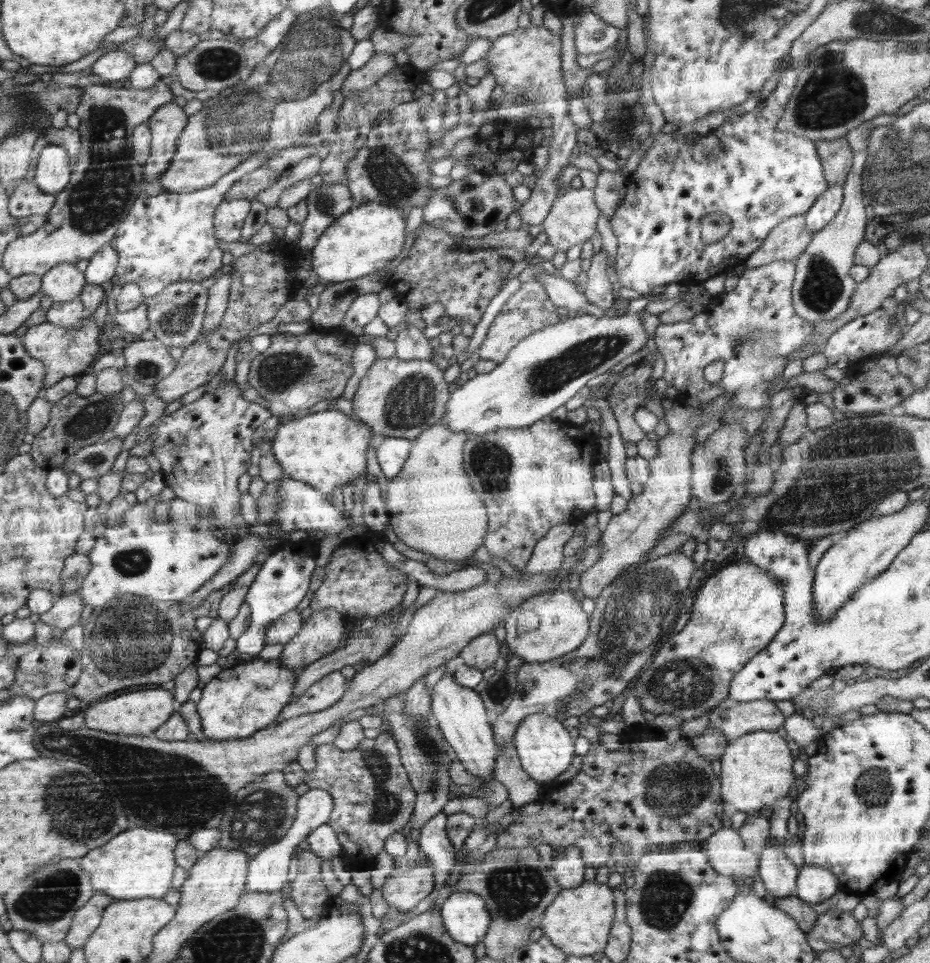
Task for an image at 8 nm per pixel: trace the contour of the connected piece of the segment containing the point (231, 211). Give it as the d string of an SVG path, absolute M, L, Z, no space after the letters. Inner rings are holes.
M245 199L222 202L213 217L214 229L218 239L228 243L240 241L241 230L250 210L251 201Z

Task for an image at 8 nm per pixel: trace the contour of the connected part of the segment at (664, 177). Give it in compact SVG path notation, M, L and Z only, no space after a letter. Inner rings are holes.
M787 66L776 88L763 100L763 104L742 115L729 115L717 129L705 135L698 134L691 145L688 145L685 135L673 137L672 133L661 132L654 135L652 146L636 170L627 175L624 199L610 219L612 231L618 239L615 260L617 287L625 286L635 295L645 296L657 286L698 286L698 282L706 280L704 289L716 297L724 290L726 277L721 275L726 270L732 271L732 266L749 259L784 219L805 215L810 210L829 185L814 141L777 129L786 103L798 82L798 72L798 68ZM714 212L726 214L732 220L732 228L722 240L705 245L701 240L699 223Z

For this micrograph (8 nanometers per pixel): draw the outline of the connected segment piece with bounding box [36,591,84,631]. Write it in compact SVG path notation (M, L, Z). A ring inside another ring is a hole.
M74 591L57 597L55 603L36 619L65 631L80 620L83 608L84 604L79 591Z

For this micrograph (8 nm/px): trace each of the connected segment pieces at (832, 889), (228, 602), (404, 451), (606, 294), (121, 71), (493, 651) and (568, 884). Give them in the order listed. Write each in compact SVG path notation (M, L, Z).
M804 865L799 869L795 895L809 904L820 904L840 890L839 880L821 866Z
M258 560L245 573L242 573L232 582L231 589L221 599L221 606L216 616L217 618L229 623L238 614L238 609L245 601L247 590L259 573L260 567L261 560Z
M387 437L376 449L377 460L390 481L402 470L413 443L405 438Z
M603 251L596 253L590 260L591 266L586 272L588 278L586 278L583 295L588 302L606 310L616 305L616 286L608 279L606 272L608 257Z
M116 49L102 55L91 67L98 82L108 84L121 79L127 80L136 65L137 62L131 54Z
M486 633L471 640L458 656L457 661L464 665L473 666L478 670L485 671L490 666L494 666L496 658L500 652L500 644L494 634Z
M576 846L562 849L552 865L557 883L561 885L562 889L582 886L584 868L586 868L586 864L581 855L581 848Z

